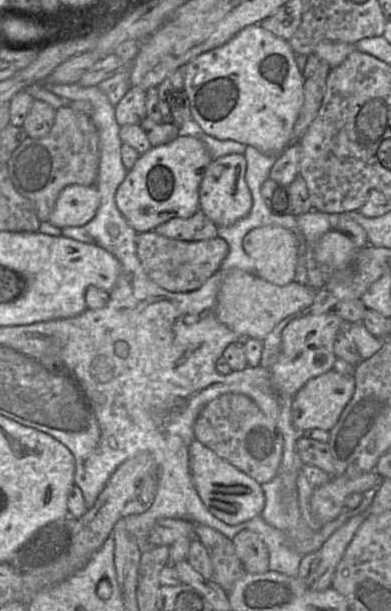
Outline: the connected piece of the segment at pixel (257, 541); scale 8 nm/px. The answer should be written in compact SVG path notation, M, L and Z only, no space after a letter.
M241 530L234 536L232 543L245 572L262 574L269 571L267 547L255 532Z

